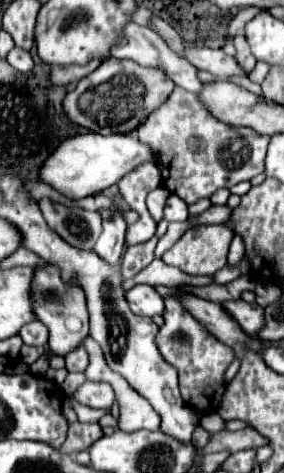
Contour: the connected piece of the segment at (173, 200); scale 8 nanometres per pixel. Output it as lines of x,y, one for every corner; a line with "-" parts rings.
170,194
168,200
166,200
166,208
164,208
164,218
168,222
184,222
188,218
188,204
180,198
180,196
174,196

